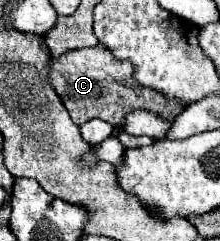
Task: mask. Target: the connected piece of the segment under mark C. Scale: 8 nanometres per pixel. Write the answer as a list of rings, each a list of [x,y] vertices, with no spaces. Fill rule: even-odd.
[[[97,45],[91,49],[79,49],[79,51],[69,51],[61,57],[51,59],[51,73],[49,81],[57,95],[63,99],[71,119],[77,125],[87,123],[89,119],[97,117],[107,121],[111,127],[125,129],[125,117],[131,111],[145,109],[153,111],[157,115],[163,115],[163,119],[175,119],[185,105],[177,103],[177,99],[167,99],[161,91],[143,87],[133,79],[133,65],[129,61],[119,61],[111,55],[111,51],[105,45]]]

